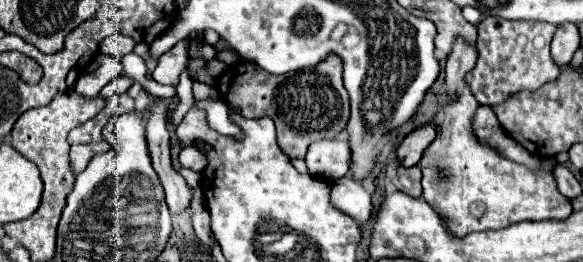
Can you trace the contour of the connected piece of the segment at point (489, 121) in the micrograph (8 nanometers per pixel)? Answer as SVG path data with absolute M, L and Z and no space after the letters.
M489 106L477 108L475 118L473 118L473 132L481 144L497 150L499 156L503 156L511 162L523 164L527 168L537 168L539 158L525 152L525 148L521 148L521 144L517 144L509 134L505 134L505 130L499 126L497 116L491 112Z

